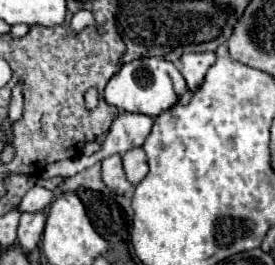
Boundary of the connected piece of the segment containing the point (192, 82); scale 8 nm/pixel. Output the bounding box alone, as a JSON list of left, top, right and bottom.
[181,53,215,91]

